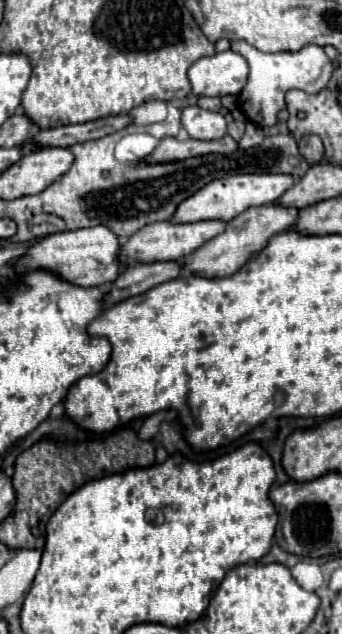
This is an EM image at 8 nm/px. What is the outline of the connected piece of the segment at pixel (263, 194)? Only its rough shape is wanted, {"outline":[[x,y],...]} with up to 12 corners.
{"outline":[[233,175],[185,199],[171,221],[231,221],[275,203],[291,175]]}

